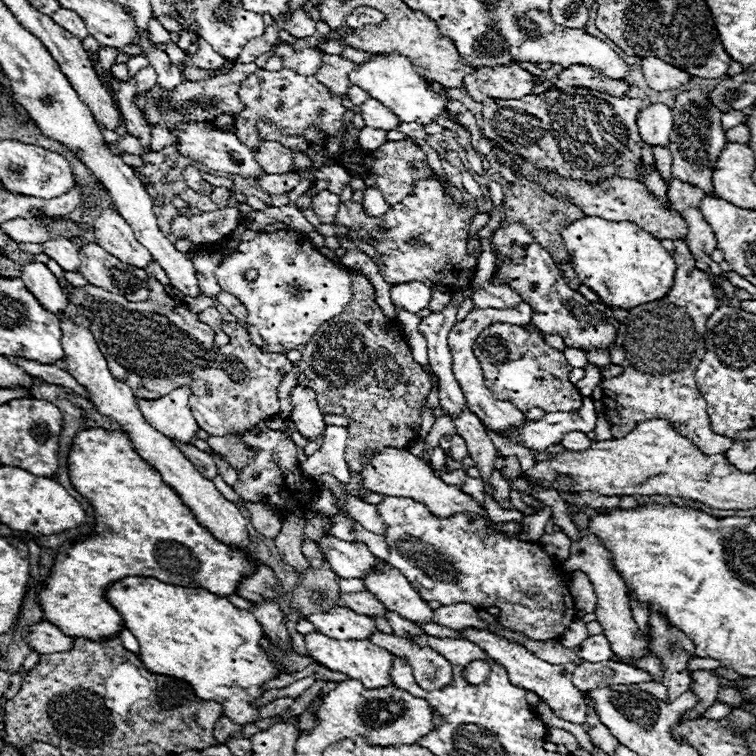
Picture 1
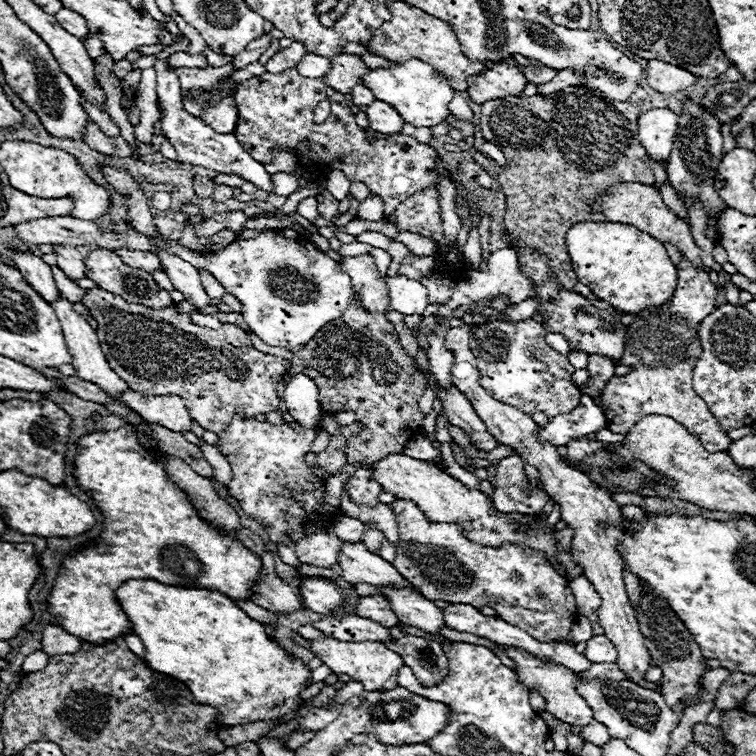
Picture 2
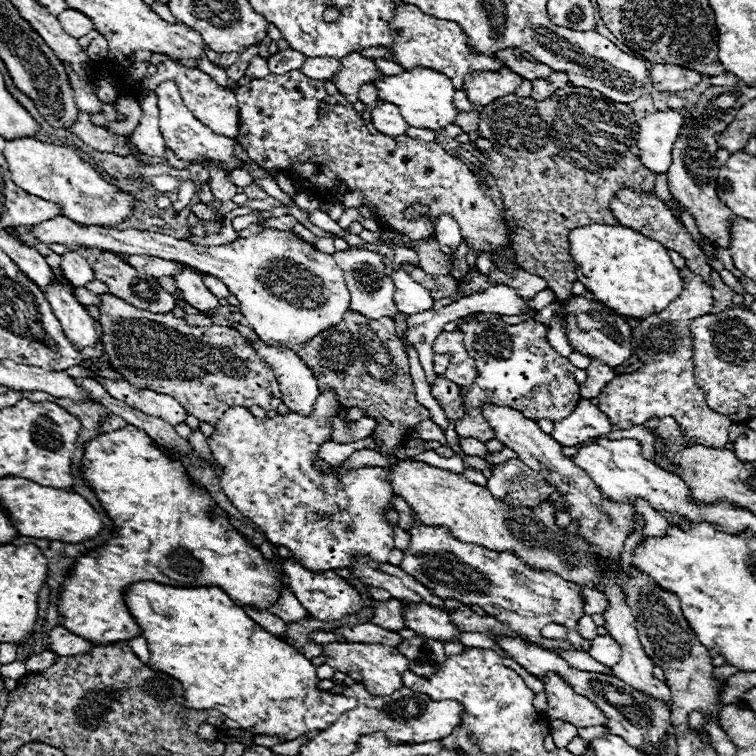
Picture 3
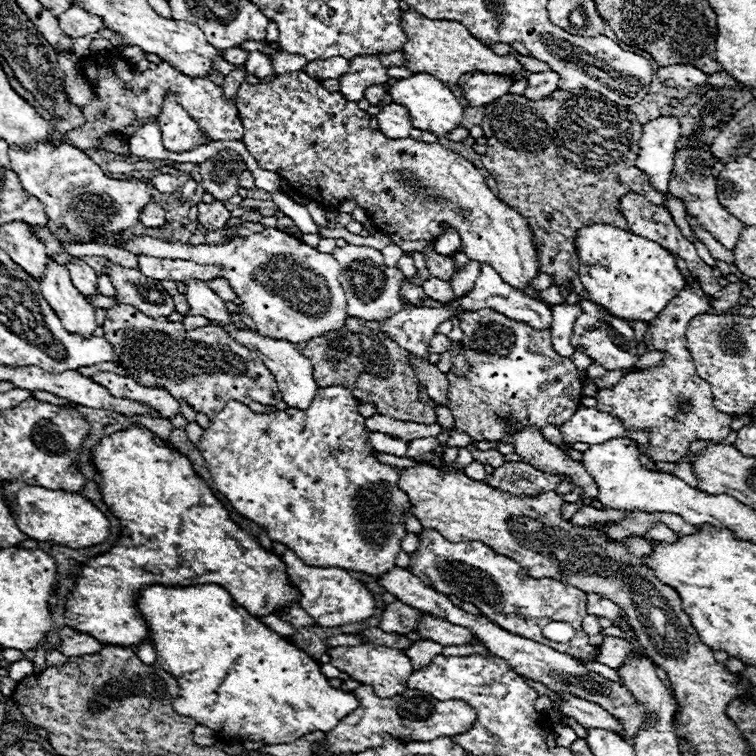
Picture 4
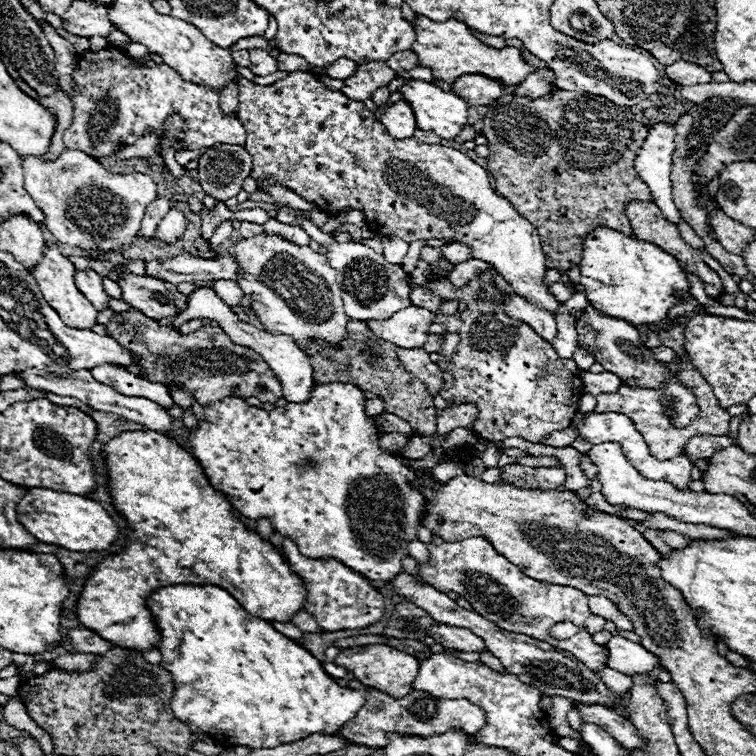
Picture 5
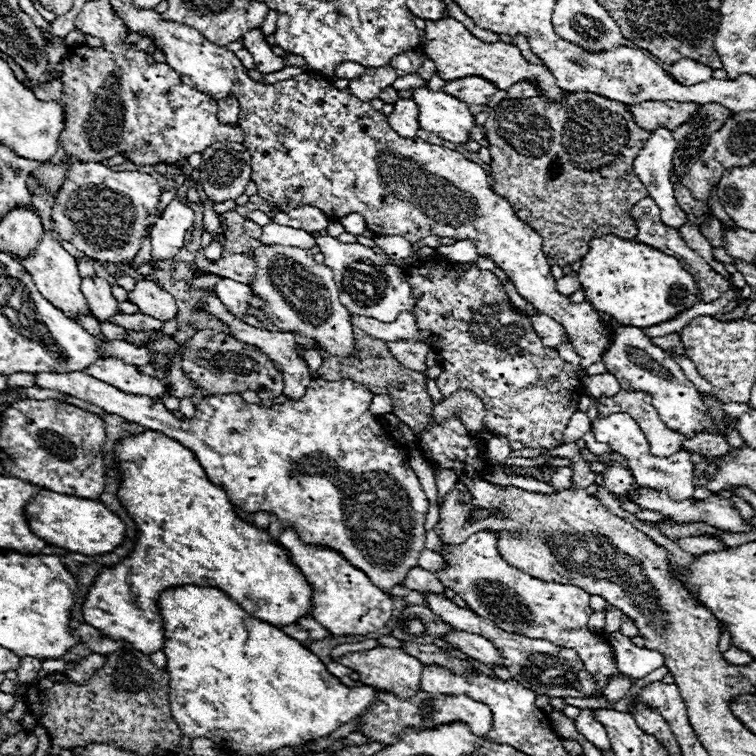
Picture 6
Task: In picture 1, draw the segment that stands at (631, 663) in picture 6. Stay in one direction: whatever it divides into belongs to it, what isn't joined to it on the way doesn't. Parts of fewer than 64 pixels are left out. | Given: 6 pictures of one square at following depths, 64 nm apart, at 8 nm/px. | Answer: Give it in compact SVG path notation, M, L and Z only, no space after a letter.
M590 636L580 644L578 656L586 662L606 662L614 656L606 636Z

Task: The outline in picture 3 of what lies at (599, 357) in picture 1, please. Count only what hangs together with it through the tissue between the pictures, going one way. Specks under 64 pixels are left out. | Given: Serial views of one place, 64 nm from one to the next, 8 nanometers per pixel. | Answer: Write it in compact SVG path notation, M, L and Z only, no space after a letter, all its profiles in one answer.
M592 360L590 366L586 368L586 372L588 372L588 378L586 378L586 382L580 384L582 398L596 398L602 392L602 388L616 376L614 368L602 364L600 360Z

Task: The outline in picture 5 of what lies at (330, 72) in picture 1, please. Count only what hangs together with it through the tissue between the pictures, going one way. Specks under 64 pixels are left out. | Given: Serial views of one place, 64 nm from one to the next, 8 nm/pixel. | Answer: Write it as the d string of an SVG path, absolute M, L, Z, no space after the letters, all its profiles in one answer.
M370 62L370 64L358 64L356 76L350 76L344 80L342 92L352 100L368 100L374 90L388 86L396 78L396 72L384 64L384 62Z

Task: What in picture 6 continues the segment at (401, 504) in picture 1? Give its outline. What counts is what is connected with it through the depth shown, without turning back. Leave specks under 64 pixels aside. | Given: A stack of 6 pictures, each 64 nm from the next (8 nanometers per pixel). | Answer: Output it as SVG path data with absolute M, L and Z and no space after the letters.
M480 530L472 534L460 546L448 546L448 568L436 572L446 588L452 588L468 608L492 620L498 628L520 634L526 638L542 638L562 648L572 648L584 662L586 670L596 678L596 690L602 694L610 676L624 676L614 660L612 646L602 640L596 632L588 628L588 618L592 614L590 594L574 584L556 584L546 582L534 576L526 576L526 572L516 572L514 566L502 560L498 554L498 534L494 530Z

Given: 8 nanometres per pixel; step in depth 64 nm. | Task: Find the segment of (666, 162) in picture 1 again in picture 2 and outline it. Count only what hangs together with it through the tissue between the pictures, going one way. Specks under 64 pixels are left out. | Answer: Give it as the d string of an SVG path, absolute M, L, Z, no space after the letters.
M669 180L666 181L664 186L660 189L661 197L664 203L679 217L689 223L689 217L684 204L681 202L676 194L676 191L672 188Z

